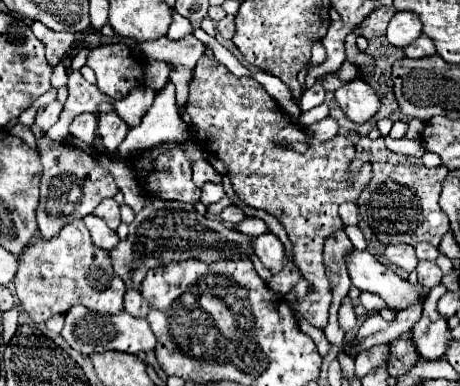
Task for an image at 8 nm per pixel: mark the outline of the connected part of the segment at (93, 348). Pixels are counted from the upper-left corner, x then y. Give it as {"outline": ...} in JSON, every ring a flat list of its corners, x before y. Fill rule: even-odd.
{"outline":[[75,305,65,315,65,327,61,331,63,339,81,355,105,353,105,351,121,351,121,353,147,353,155,347,155,335,147,323,147,319,131,317,127,311,123,313,95,313,83,305]]}

